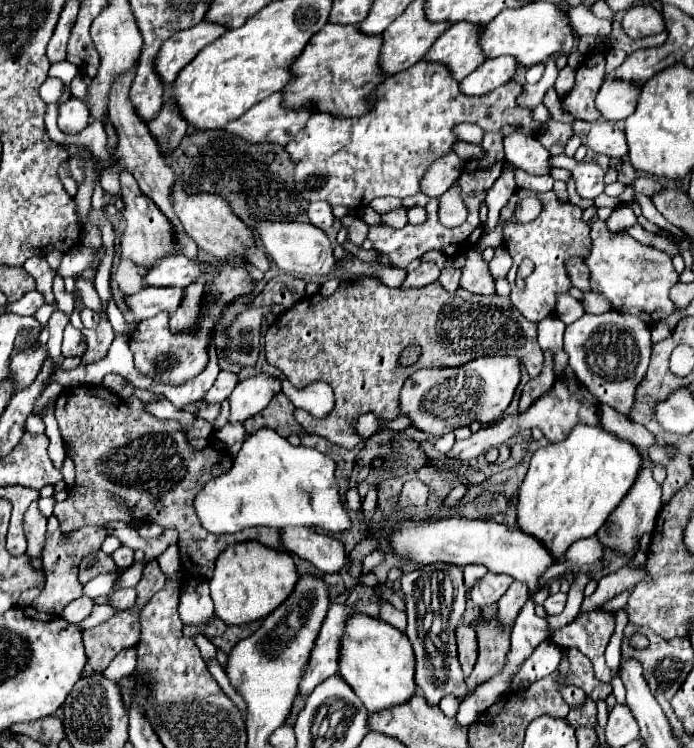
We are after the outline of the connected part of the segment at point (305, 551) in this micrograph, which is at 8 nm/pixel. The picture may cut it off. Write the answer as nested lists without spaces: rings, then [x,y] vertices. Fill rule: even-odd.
[[[284,528],[282,544],[288,552],[312,562],[324,574],[340,572],[348,564],[348,552],[344,550],[344,544],[330,534],[322,534],[312,528]]]

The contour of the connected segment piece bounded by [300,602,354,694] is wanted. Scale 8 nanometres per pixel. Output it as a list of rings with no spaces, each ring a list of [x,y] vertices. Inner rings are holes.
[[[346,602],[332,604],[318,634],[316,646],[310,654],[308,670],[300,682],[300,694],[310,694],[322,680],[338,672],[338,652],[346,626],[346,618],[354,616],[354,608]]]

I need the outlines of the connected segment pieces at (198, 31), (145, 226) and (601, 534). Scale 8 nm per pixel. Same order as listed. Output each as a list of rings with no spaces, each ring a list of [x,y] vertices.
[[[204,20],[198,26],[172,34],[164,42],[164,46],[156,58],[156,72],[162,78],[162,82],[164,84],[174,82],[178,72],[186,64],[190,64],[202,48],[206,48],[208,44],[218,40],[226,30],[228,30],[226,26],[218,26],[216,22]]]
[[[122,172],[120,174],[120,184],[122,184],[122,200],[126,204],[124,208],[124,218],[126,218],[126,230],[120,238],[120,250],[122,250],[122,258],[132,260],[134,264],[150,270],[150,266],[154,266],[156,260],[174,254],[176,252],[176,242],[174,242],[174,226],[170,224],[170,220],[158,210],[158,206],[146,198],[146,194],[142,194],[138,182],[134,180],[132,174]]]
[[[644,454],[644,466],[642,466],[630,494],[620,502],[620,506],[614,510],[614,514],[610,514],[610,518],[604,522],[602,530],[598,530],[598,534],[596,534],[600,544],[604,548],[608,548],[608,550],[614,550],[614,552],[622,554],[622,556],[628,556],[628,558],[634,556],[634,548],[640,542],[640,538],[654,530],[656,518],[658,518],[660,510],[662,510],[660,496],[662,496],[662,488],[654,482],[652,470],[650,470],[650,460]]]

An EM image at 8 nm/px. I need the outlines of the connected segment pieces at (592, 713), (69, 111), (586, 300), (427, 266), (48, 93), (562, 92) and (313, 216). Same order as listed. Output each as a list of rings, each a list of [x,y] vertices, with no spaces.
[[[586,696],[584,704],[572,708],[568,713],[566,720],[568,724],[574,726],[574,728],[578,728],[578,726],[596,728],[596,724],[598,724],[598,720],[596,720],[596,702],[594,702],[592,698]]]
[[[68,98],[58,104],[58,128],[62,132],[80,132],[88,126],[88,110],[80,98]]]
[[[584,292],[580,302],[584,306],[584,312],[588,312],[588,314],[604,314],[610,310],[610,302],[594,292]]]
[[[422,262],[416,270],[412,270],[412,272],[406,276],[406,280],[404,280],[402,286],[406,286],[406,288],[426,286],[426,284],[438,280],[438,276],[440,276],[440,268],[438,268],[436,262]]]
[[[48,78],[42,86],[40,86],[40,98],[44,102],[52,102],[52,104],[58,104],[58,100],[62,98],[64,94],[64,82],[60,78]]]
[[[566,66],[566,68],[562,68],[562,70],[558,72],[558,78],[556,78],[554,88],[556,88],[558,96],[564,98],[564,96],[572,90],[572,86],[574,86],[574,70],[572,70],[570,66]]]
[[[312,202],[308,208],[308,218],[314,226],[318,226],[320,230],[330,230],[334,224],[334,214],[332,214],[332,206],[328,202]]]

